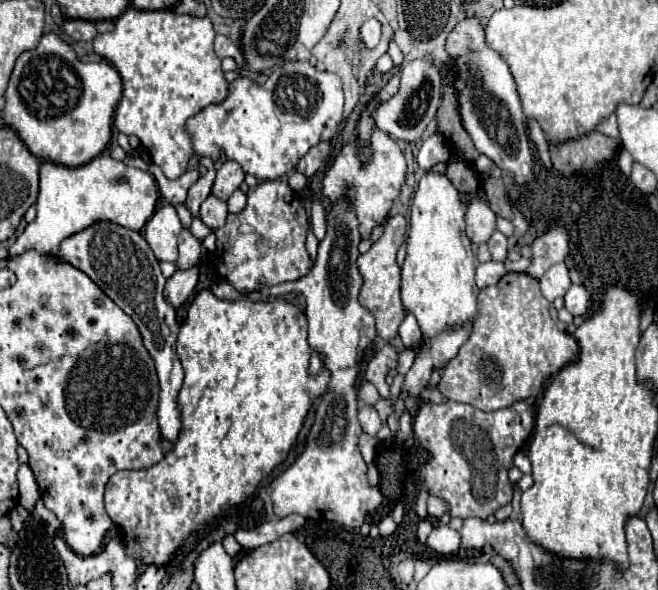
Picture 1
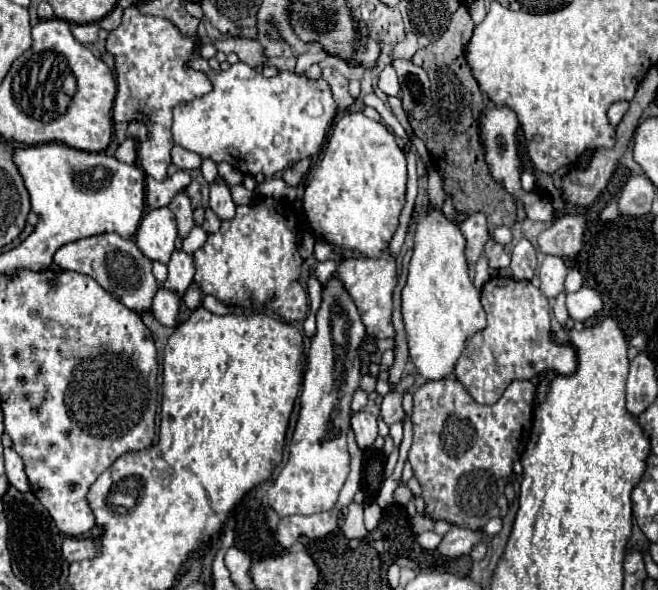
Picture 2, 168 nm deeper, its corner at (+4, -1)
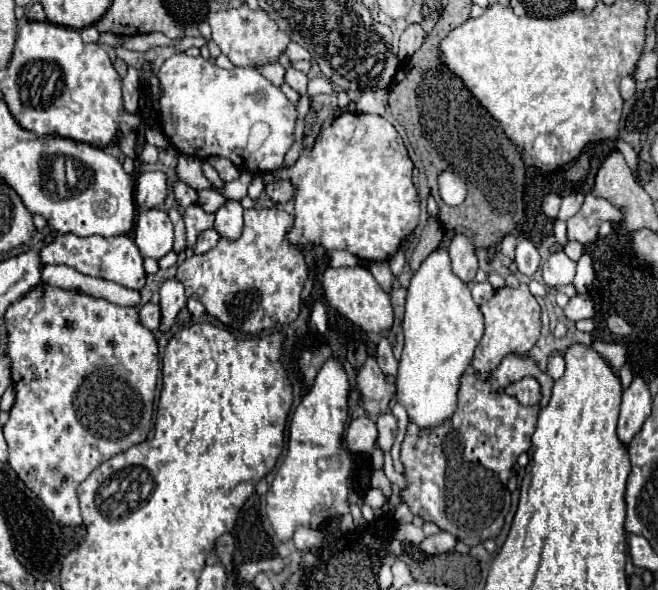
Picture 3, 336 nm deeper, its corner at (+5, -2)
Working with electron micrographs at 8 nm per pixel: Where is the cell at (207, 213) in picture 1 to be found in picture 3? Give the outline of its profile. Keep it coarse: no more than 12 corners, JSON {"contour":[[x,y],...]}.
{"contour":[[214,228],[200,234],[194,252],[204,254],[220,240]]}

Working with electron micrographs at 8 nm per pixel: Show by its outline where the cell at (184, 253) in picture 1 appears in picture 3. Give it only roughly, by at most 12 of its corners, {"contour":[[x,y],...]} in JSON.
{"contour":[[176,278],[160,288],[160,328],[156,340],[172,328],[186,304],[182,282]]}

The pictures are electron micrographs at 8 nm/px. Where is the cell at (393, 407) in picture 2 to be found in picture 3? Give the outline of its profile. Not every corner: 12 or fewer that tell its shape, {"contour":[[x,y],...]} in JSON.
{"contour":[[384,412],[376,420],[376,446],[390,452],[396,440],[396,418]]}

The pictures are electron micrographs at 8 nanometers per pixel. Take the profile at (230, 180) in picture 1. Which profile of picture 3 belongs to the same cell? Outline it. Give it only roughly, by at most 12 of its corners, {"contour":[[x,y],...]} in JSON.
{"contour":[[226,202],[214,228],[222,238],[242,236],[242,206]]}

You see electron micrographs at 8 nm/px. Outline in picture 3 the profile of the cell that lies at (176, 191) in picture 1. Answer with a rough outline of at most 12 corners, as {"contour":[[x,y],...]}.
{"contour":[[144,172],[136,182],[138,210],[164,204],[164,172]]}

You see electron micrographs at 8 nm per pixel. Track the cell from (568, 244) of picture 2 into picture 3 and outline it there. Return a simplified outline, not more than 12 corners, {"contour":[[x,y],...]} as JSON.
{"contour":[[586,194],[580,212],[566,222],[568,240],[594,242],[602,222],[622,212]]}

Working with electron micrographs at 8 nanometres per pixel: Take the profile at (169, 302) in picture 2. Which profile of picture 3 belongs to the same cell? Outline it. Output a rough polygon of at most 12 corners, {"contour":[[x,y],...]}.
{"contour":[[144,304],[138,310],[140,324],[148,330],[160,326],[160,306]]}

